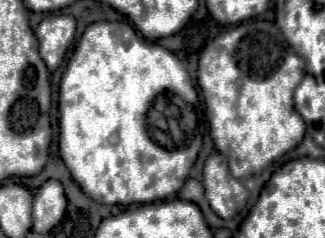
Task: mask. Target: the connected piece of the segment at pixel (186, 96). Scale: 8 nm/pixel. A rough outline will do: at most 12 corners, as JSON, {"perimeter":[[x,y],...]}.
{"perimeter":[[91,23],[59,155],[93,201],[173,197],[203,141],[177,55]]}

